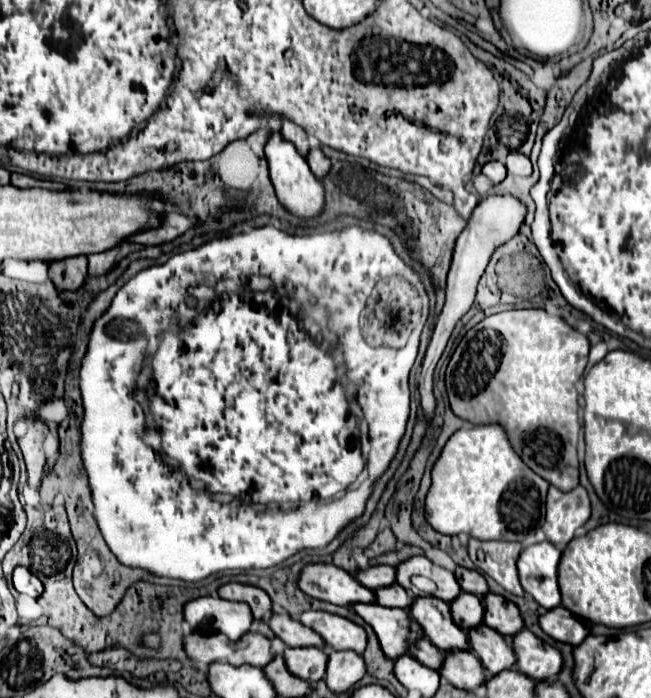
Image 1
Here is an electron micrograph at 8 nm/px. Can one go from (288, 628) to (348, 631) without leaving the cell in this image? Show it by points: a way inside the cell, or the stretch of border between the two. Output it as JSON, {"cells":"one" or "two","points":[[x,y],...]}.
{"cells":"two","points":[[297,620],[303,626],[318,632],[319,636],[325,640],[327,650]]}

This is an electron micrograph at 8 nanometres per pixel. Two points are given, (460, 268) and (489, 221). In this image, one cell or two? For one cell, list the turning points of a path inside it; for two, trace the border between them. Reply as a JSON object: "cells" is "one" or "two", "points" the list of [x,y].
{"cells":"one","points":[[476,245]]}

